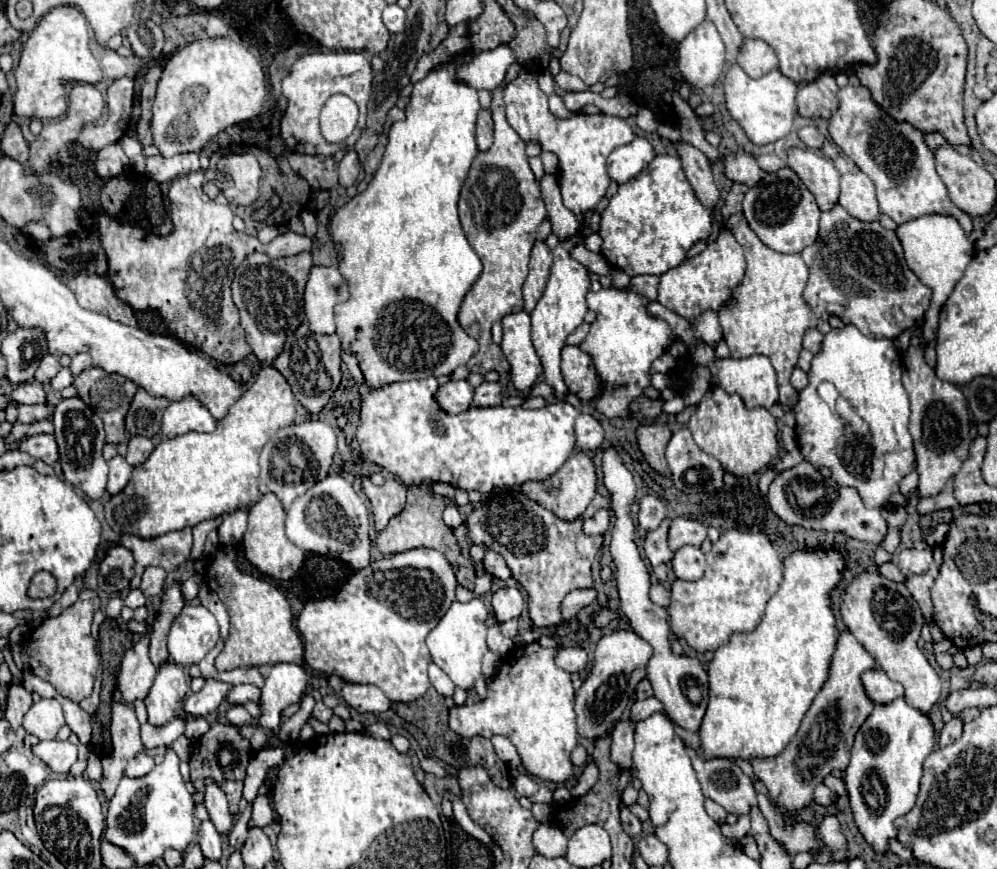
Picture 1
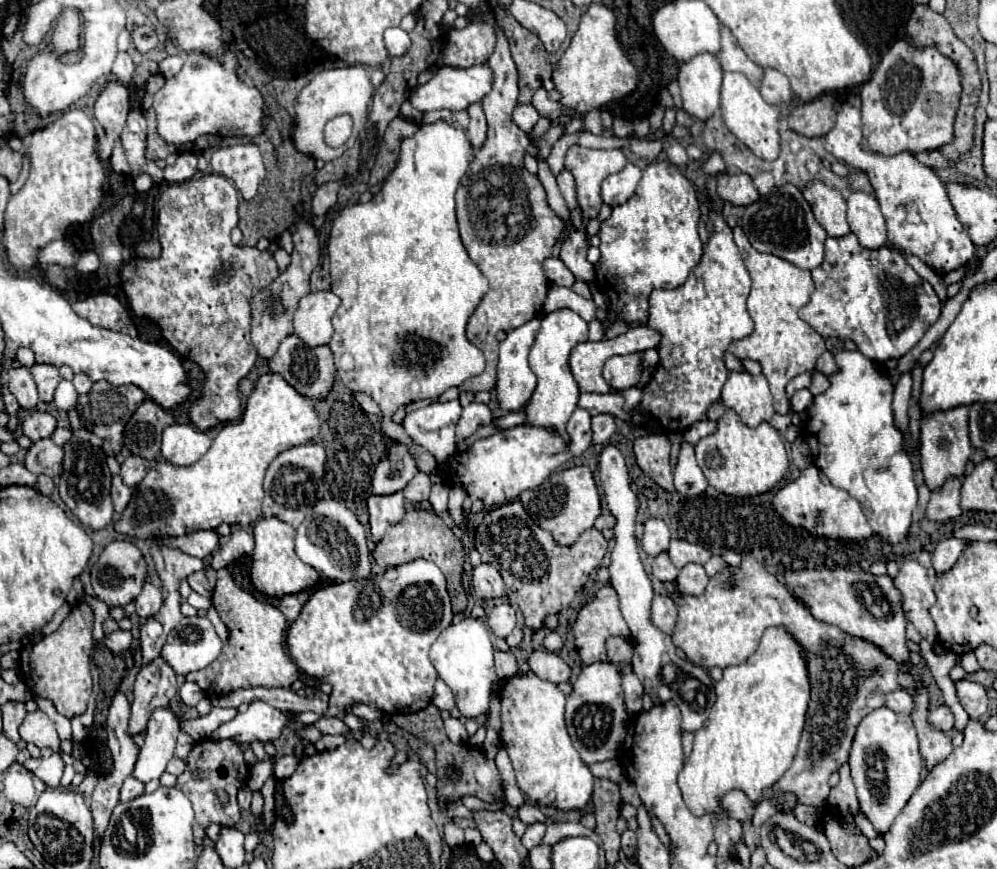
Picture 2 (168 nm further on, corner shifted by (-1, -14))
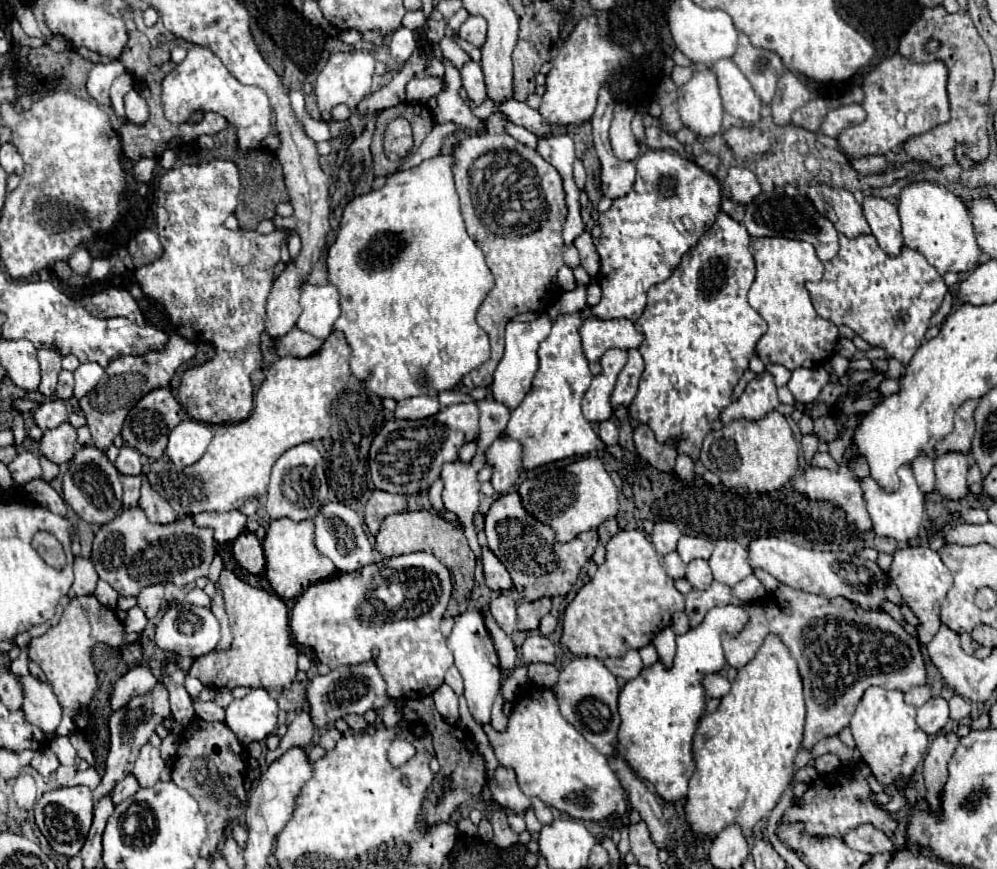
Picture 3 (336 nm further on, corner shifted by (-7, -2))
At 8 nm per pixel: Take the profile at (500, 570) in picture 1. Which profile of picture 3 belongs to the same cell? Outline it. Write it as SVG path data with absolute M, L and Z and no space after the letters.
M483 546L483 560L481 562L483 562L483 572L485 572L485 582L491 590L513 588L513 582L511 582L507 568L499 562L499 558L487 546Z

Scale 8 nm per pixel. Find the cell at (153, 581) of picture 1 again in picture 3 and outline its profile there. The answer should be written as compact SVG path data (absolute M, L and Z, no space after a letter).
M157 584L157 586L143 588L137 596L137 606L145 612L145 616L149 620L157 618L157 614L161 612L161 606L163 606L163 586Z

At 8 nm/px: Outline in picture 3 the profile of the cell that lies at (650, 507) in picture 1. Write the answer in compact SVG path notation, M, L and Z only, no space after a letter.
M657 522L655 524L655 530L651 534L651 540L655 544L655 550L661 556L665 556L669 552L675 552L679 536L681 536L681 532L677 530L675 524L671 524L671 522Z

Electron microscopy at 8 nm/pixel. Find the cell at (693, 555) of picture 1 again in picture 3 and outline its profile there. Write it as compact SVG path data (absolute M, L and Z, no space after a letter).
M693 560L687 566L687 580L693 588L697 590L707 590L707 586L711 586L713 576L711 576L711 568L707 564L707 560Z

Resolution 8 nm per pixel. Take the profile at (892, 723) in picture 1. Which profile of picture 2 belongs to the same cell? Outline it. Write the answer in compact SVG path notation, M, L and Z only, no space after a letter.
M885 706L867 714L857 726L849 766L857 788L859 814L865 816L873 824L875 832L883 836L889 832L889 826L905 808L921 782L923 758L919 754L919 742L911 718L907 714L897 714Z

